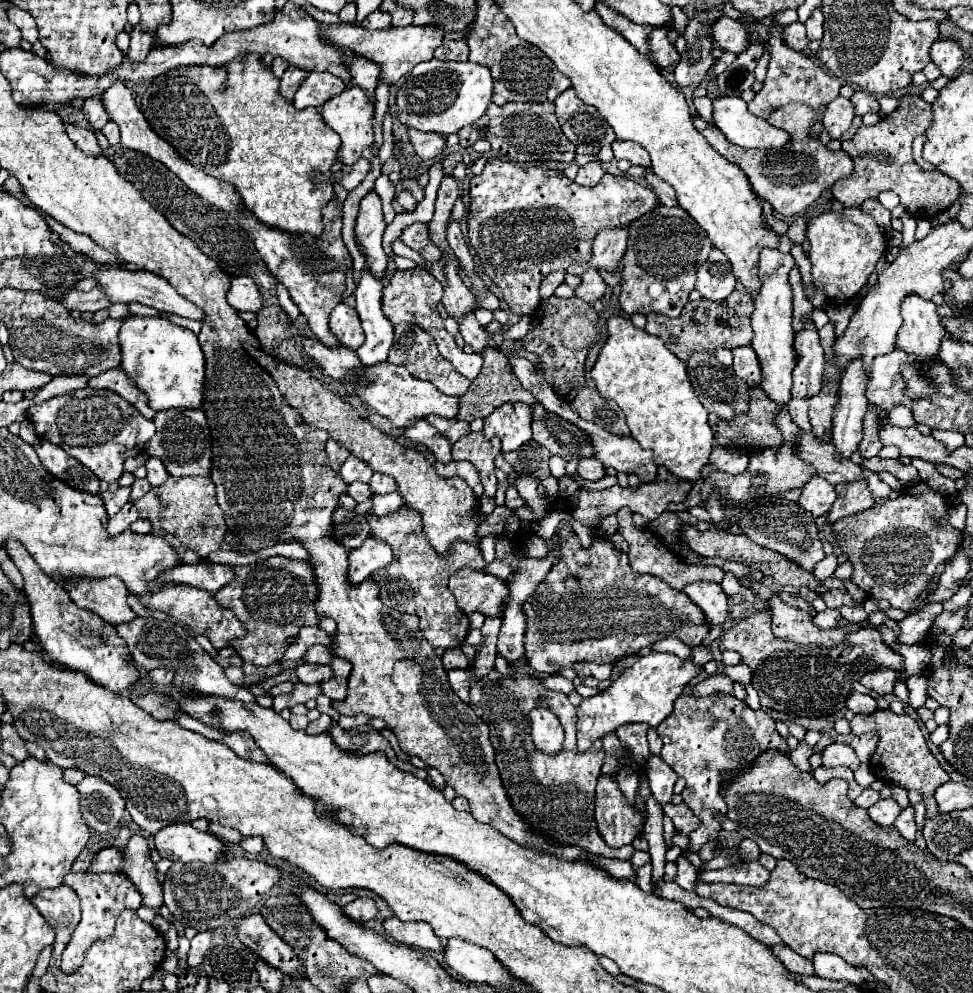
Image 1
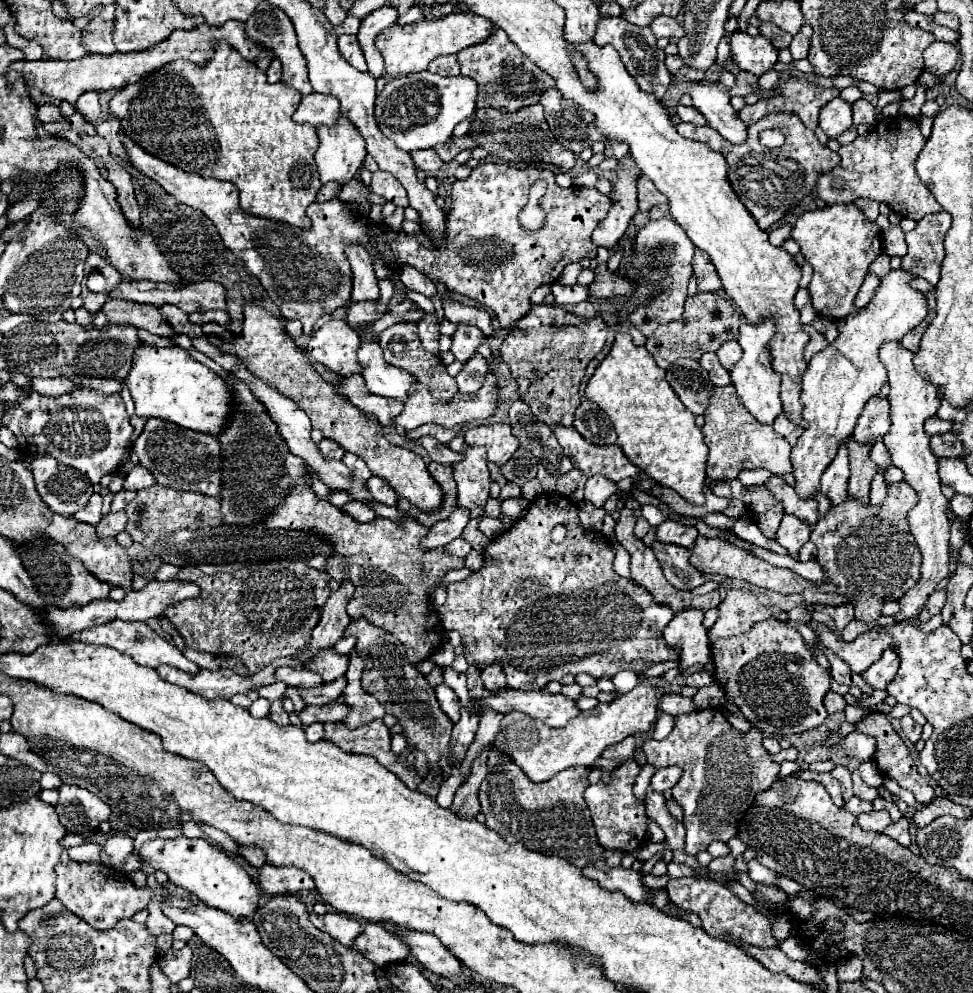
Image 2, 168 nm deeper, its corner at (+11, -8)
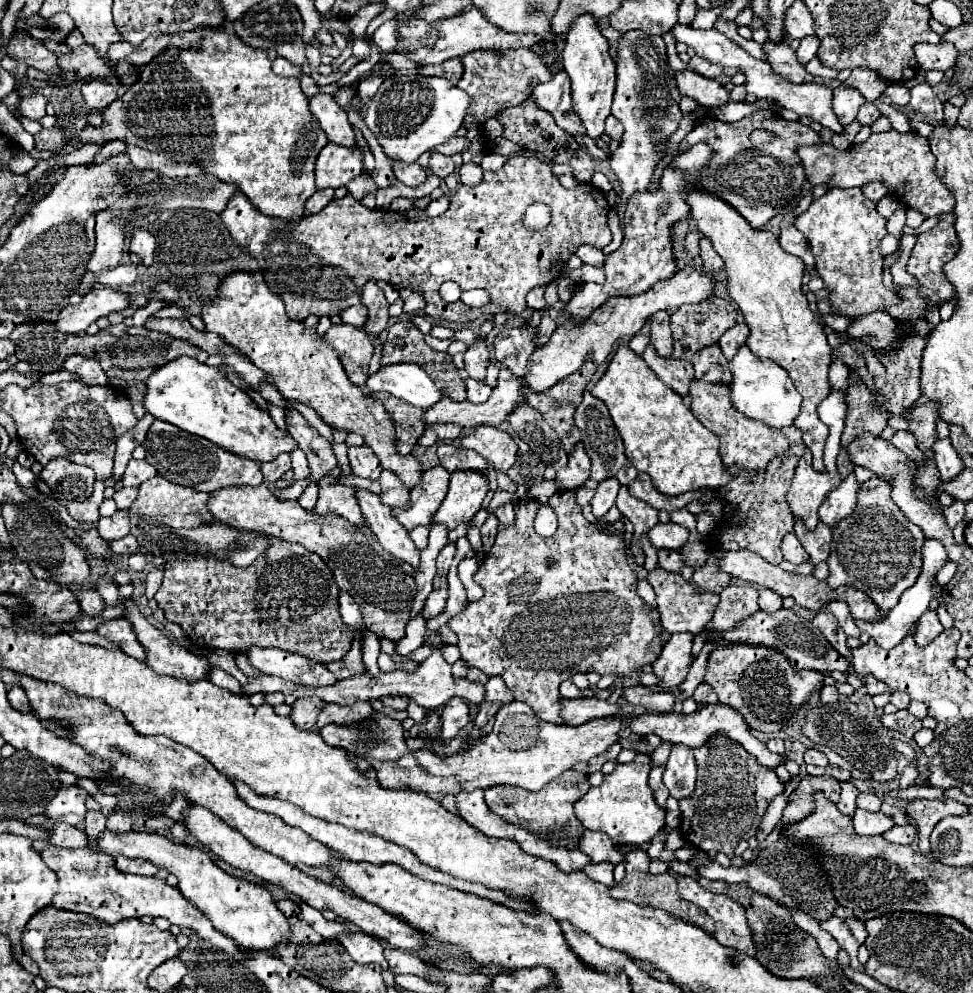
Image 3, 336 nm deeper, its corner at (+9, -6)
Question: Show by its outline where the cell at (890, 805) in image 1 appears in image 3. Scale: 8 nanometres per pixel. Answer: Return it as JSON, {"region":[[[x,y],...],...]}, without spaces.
{"region":[[[856,810],[852,816],[852,824],[856,834],[884,834],[894,826],[892,818],[882,814],[882,812],[868,812],[868,810]]]}

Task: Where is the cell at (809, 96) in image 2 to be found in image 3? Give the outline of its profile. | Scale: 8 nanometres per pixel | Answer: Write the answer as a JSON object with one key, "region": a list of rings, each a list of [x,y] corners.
{"region":[[[854,68],[852,76],[844,84],[858,88],[864,94],[864,98],[870,102],[878,100],[884,94],[884,90],[890,86],[888,80],[884,80],[874,70],[868,70],[868,68]]]}

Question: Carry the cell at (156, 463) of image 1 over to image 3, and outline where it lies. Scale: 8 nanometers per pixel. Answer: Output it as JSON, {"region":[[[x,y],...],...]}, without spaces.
{"region":[[[130,460],[128,468],[122,476],[122,484],[124,486],[140,486],[142,482],[146,482],[154,476],[156,476],[156,470],[146,460]]]}

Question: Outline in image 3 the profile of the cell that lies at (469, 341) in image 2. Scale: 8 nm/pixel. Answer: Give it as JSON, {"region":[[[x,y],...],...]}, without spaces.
{"region":[[[478,340],[474,346],[468,346],[468,350],[464,352],[466,372],[470,374],[470,378],[474,378],[478,382],[486,380],[488,362],[490,362],[490,352],[488,352],[484,340]]]}

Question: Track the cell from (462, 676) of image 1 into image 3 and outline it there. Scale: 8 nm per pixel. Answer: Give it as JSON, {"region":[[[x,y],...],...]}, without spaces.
{"region":[[[450,698],[440,714],[440,742],[448,744],[470,722],[470,708],[462,698]]]}

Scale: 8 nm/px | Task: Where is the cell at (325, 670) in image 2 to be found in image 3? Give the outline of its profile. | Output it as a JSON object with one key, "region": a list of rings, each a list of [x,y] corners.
{"region":[[[270,536],[266,552],[260,554],[260,558],[256,558],[248,568],[236,568],[228,560],[220,560],[216,556],[168,560],[164,564],[164,582],[154,598],[158,608],[164,610],[164,616],[170,622],[176,622],[200,646],[234,652],[258,644],[264,648],[270,646],[296,652],[312,662],[326,664],[344,658],[354,640],[354,630],[340,618],[338,594],[340,590],[334,576],[318,554]]]}

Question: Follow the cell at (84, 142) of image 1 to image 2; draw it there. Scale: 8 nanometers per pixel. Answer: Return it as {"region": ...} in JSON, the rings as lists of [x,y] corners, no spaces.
{"region":[[[40,104],[38,120],[42,120],[42,122],[58,122],[58,120],[64,120],[64,116],[60,114],[58,106],[54,106],[54,104]]]}

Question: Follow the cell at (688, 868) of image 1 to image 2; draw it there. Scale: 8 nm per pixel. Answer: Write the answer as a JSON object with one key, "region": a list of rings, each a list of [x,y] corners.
{"region":[[[720,708],[676,716],[672,734],[664,740],[646,740],[642,750],[646,752],[648,764],[654,768],[678,766],[684,770],[682,778],[672,788],[672,798],[684,810],[684,850],[692,856],[706,850],[712,840],[728,842],[736,836],[736,824],[748,804],[752,804],[756,792],[770,788],[780,772],[780,764],[776,764],[762,746],[760,730],[736,730]]]}

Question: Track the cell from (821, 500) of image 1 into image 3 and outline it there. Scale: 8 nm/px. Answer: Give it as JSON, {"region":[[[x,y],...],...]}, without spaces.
{"region":[[[788,534],[784,540],[782,540],[782,554],[784,554],[784,560],[792,562],[792,564],[802,564],[802,562],[808,562],[806,558],[806,552],[802,550],[802,544],[798,542],[798,538],[794,534]]]}

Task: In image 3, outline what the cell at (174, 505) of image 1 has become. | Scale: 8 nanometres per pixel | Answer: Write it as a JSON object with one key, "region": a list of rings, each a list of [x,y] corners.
{"region":[[[156,476],[152,480],[146,480],[140,486],[140,494],[134,500],[134,506],[130,506],[130,510],[158,518],[160,522],[164,522],[170,528],[196,528],[196,526],[212,520],[210,512],[206,510],[206,498],[208,498],[206,492],[198,492],[194,488],[186,488],[186,486],[166,480],[162,476]]]}

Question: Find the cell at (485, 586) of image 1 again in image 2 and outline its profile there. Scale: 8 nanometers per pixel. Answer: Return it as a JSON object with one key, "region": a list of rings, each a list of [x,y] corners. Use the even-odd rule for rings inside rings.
{"region":[[[542,494],[532,500],[526,516],[516,520],[500,538],[492,540],[484,554],[484,568],[462,582],[450,582],[446,586],[448,596],[438,608],[438,616],[446,630],[460,632],[468,664],[476,662],[480,668],[486,668],[496,660],[502,662],[510,688],[540,690],[550,680],[560,680],[566,674],[576,676],[580,672],[596,680],[622,670],[640,674],[648,662],[678,660],[678,650],[664,644],[662,636],[674,610],[666,604],[658,604],[640,584],[614,572],[614,552],[610,544],[600,538],[598,532],[580,528],[578,506],[562,494]],[[556,524],[564,524],[568,530],[562,544],[554,544],[550,538]]]}

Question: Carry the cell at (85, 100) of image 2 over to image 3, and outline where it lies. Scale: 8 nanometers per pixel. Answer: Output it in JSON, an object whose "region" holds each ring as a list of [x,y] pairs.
{"region":[[[88,80],[82,84],[82,96],[88,108],[92,110],[104,110],[108,108],[114,100],[118,100],[118,92],[112,82],[106,80]]]}

